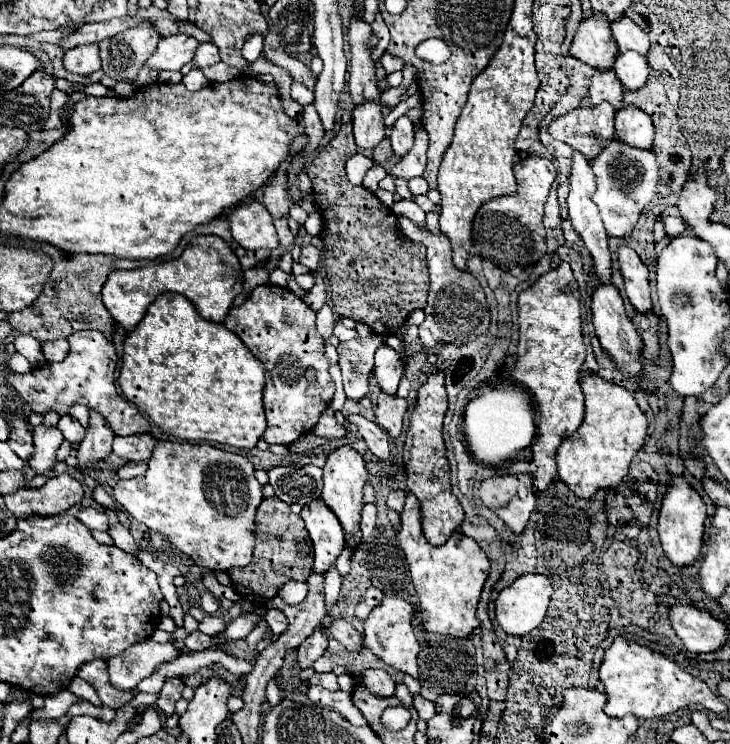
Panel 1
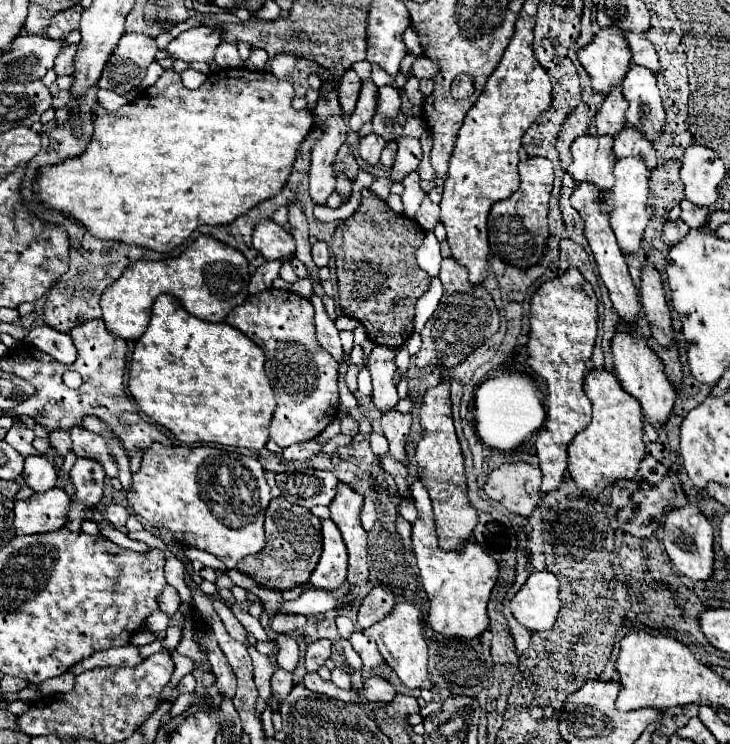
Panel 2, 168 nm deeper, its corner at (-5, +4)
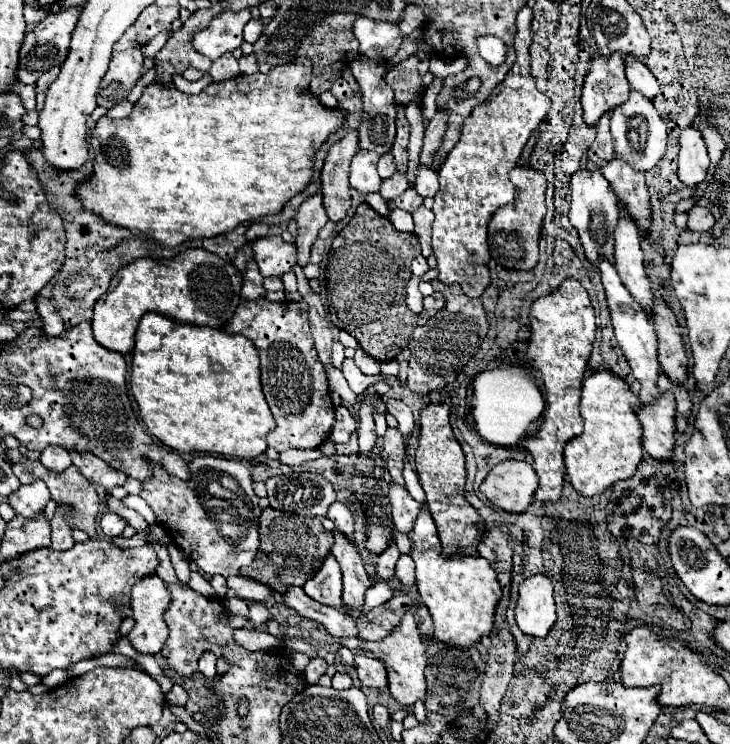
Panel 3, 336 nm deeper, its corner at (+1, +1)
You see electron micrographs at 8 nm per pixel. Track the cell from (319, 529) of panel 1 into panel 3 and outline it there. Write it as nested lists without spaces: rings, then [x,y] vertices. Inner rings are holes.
[[[328,555],[322,569],[304,585],[304,591],[314,601],[328,605],[328,607],[340,607],[342,603],[342,579],[340,579],[340,567],[336,567],[336,559]]]

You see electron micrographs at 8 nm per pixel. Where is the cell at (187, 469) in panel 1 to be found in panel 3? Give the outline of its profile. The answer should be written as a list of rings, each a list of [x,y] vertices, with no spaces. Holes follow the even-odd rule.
[[[194,455],[188,463],[192,467],[192,479],[188,483],[168,475],[164,467],[152,467],[152,481],[142,483],[140,497],[152,507],[160,525],[164,525],[170,533],[174,543],[186,553],[190,561],[198,565],[208,575],[222,575],[232,577],[238,575],[240,567],[250,565],[258,553],[258,497],[252,491],[252,477],[244,463],[234,459],[220,459],[212,455]]]

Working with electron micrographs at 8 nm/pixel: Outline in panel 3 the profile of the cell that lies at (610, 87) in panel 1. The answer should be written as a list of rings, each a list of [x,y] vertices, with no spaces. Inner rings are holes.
[[[604,115],[604,119],[600,119],[600,123],[596,125],[598,133],[596,133],[596,141],[588,151],[588,169],[600,169],[606,163],[610,163],[616,153],[612,151],[612,135],[610,135],[610,115]]]

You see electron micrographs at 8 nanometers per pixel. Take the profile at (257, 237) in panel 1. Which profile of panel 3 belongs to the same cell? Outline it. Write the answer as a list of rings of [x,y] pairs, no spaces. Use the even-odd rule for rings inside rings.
[[[262,237],[262,239],[256,239],[252,243],[252,249],[254,249],[254,259],[260,267],[260,273],[262,277],[282,277],[284,273],[288,273],[294,265],[296,265],[296,245],[294,243],[286,243],[282,237]]]

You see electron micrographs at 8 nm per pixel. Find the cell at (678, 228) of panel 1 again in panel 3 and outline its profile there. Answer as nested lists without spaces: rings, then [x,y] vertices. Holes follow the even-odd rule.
[[[694,205],[688,211],[688,229],[690,231],[710,231],[714,227],[714,215],[710,213],[708,207]]]

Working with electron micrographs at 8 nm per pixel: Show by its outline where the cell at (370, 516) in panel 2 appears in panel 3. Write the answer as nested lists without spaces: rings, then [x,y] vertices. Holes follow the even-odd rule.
[[[332,503],[332,505],[328,507],[326,517],[328,517],[330,521],[334,521],[336,529],[338,529],[340,533],[344,533],[346,537],[350,537],[350,535],[354,533],[354,517],[352,517],[352,511],[350,511],[344,503]]]

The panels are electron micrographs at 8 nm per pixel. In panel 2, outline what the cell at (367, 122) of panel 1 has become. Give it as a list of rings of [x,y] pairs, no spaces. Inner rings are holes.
[[[372,132],[372,134],[368,134],[360,140],[360,158],[364,158],[366,164],[374,166],[374,164],[378,164],[380,152],[382,152],[384,146],[386,146],[386,140]]]

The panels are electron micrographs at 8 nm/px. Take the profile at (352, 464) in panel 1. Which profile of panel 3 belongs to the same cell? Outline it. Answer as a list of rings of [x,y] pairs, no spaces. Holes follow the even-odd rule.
[[[334,531],[334,537],[336,541],[330,555],[338,561],[342,571],[342,583],[344,583],[342,605],[350,611],[362,611],[364,593],[372,585],[372,581],[364,569],[356,543],[352,543],[346,535],[340,535],[340,531]]]

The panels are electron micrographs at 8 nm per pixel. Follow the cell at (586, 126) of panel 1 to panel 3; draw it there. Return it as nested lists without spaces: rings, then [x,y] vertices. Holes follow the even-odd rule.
[[[580,169],[572,175],[572,201],[570,201],[570,223],[580,235],[586,259],[598,271],[598,261],[606,259],[614,265],[614,229],[618,225],[620,209],[616,203],[616,195],[612,193],[608,181],[602,177],[602,171]]]

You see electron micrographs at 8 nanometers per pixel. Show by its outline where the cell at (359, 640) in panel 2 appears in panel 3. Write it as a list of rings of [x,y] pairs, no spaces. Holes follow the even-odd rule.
[[[356,655],[356,671],[358,671],[358,677],[364,687],[384,689],[388,685],[386,669],[378,659],[372,659],[366,655]]]

